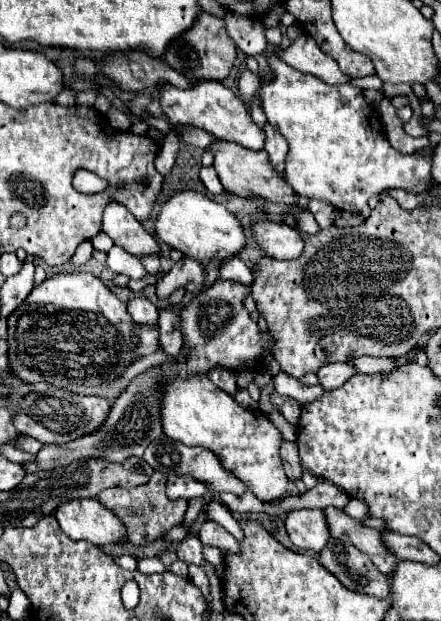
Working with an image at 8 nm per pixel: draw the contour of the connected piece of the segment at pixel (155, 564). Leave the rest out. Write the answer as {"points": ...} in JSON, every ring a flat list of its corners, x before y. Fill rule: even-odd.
{"points":[[141,559,141,561,137,563,137,571,139,571,139,573,145,573,145,575,163,573,163,571,165,571,165,565,163,565,159,559]]}

